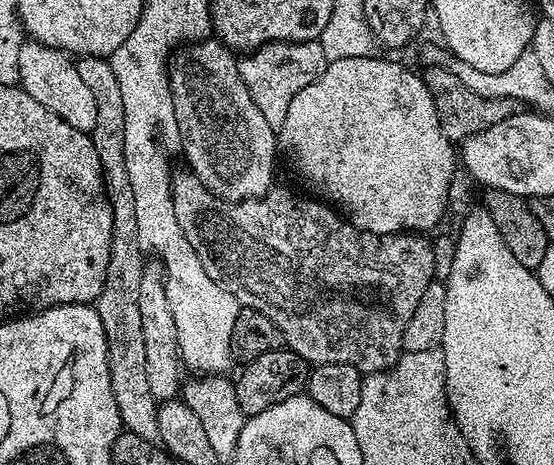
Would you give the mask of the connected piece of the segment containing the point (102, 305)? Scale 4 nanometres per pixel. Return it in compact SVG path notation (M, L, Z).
M82 55L75 60L75 64L83 83L90 88L94 102L98 105L98 121L94 121L94 129L90 134L94 149L98 149L98 161L104 170L104 185L108 202L112 205L114 221L110 241L110 265L106 269L102 293L94 304L98 317L102 317L102 329L106 333L110 385L114 401L118 405L123 430L132 431L138 437L156 443L160 438L158 400L150 393L150 381L146 381L146 341L142 338L142 313L138 310L138 289L142 286L146 258L144 259L145 252L138 241L138 217L134 217L134 189L130 186L130 173L126 173L126 117L122 105L122 89L118 89L118 77L114 77L114 69L107 58Z

